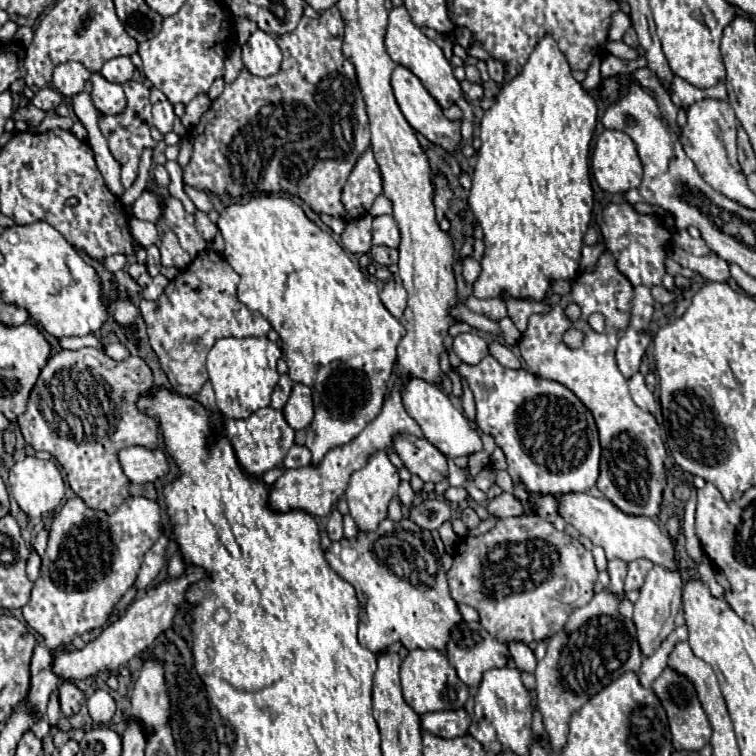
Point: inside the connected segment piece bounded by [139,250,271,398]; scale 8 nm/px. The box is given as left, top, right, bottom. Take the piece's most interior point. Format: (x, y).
(198, 307)

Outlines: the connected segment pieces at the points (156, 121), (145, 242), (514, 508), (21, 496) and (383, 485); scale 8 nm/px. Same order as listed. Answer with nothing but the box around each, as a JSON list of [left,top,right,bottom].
[[153,100,175,134],[129,218,157,248],[487,492,527,518],[9,456,65,518],[345,450,399,530]]

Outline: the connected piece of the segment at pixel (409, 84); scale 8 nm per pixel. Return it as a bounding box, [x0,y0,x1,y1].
[391,64,461,152]

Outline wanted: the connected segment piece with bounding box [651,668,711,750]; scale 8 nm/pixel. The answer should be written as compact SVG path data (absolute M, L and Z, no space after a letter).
M665 668L663 674L653 682L651 688L661 698L661 704L667 712L675 750L701 750L705 744L709 744L709 740L711 740L709 720L701 708L701 702L697 700L693 684L685 676L679 676L671 668Z

